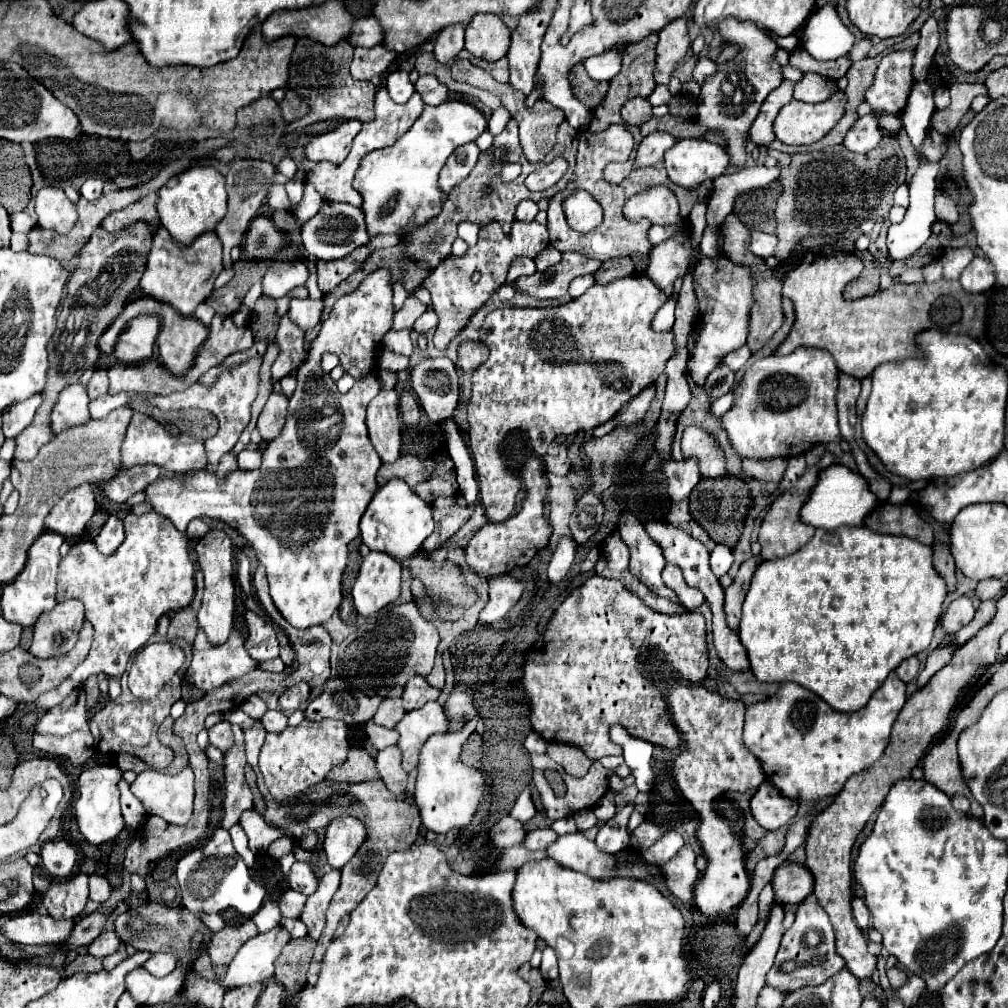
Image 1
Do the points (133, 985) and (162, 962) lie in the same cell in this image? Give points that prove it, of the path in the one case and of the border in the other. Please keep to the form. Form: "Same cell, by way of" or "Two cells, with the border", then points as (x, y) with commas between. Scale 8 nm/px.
Two cells, with the border (144, 966), (145, 969), (149, 971), (149, 973), (152, 973), (153, 975), (155, 975), (155, 977), (160, 978), (170, 975), (176, 968), (178, 968)

